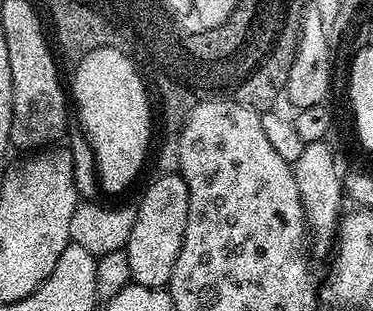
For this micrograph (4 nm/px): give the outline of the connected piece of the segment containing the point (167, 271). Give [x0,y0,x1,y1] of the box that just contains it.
[126,173,190,289]

